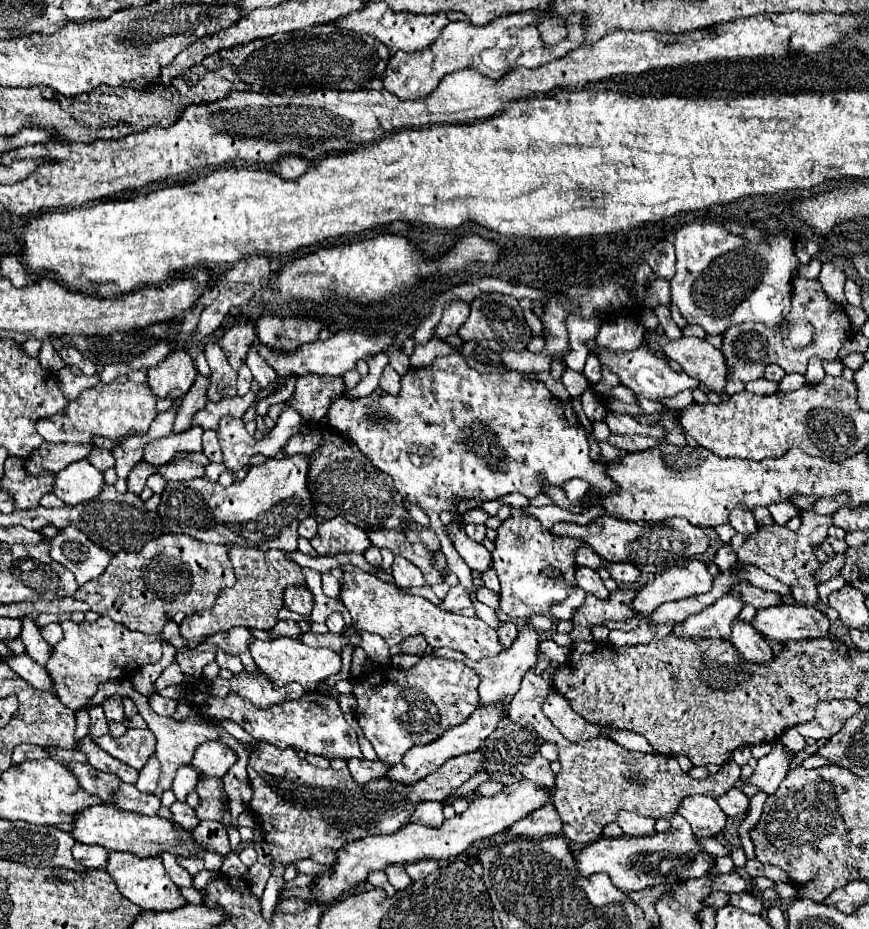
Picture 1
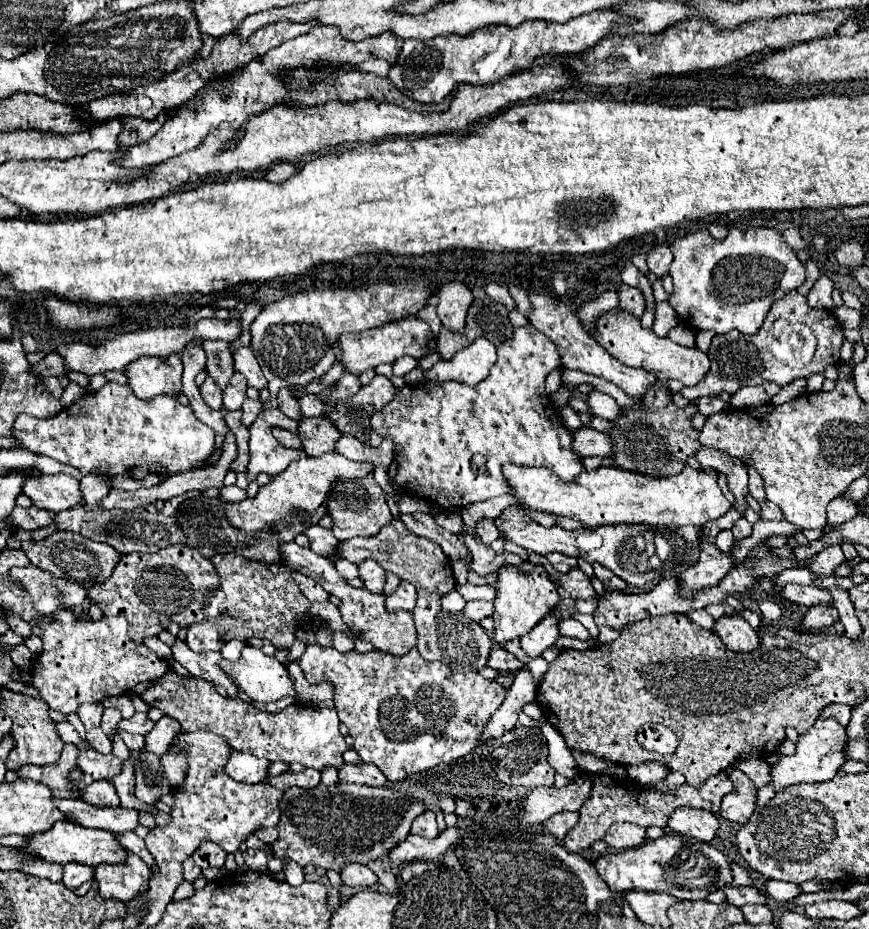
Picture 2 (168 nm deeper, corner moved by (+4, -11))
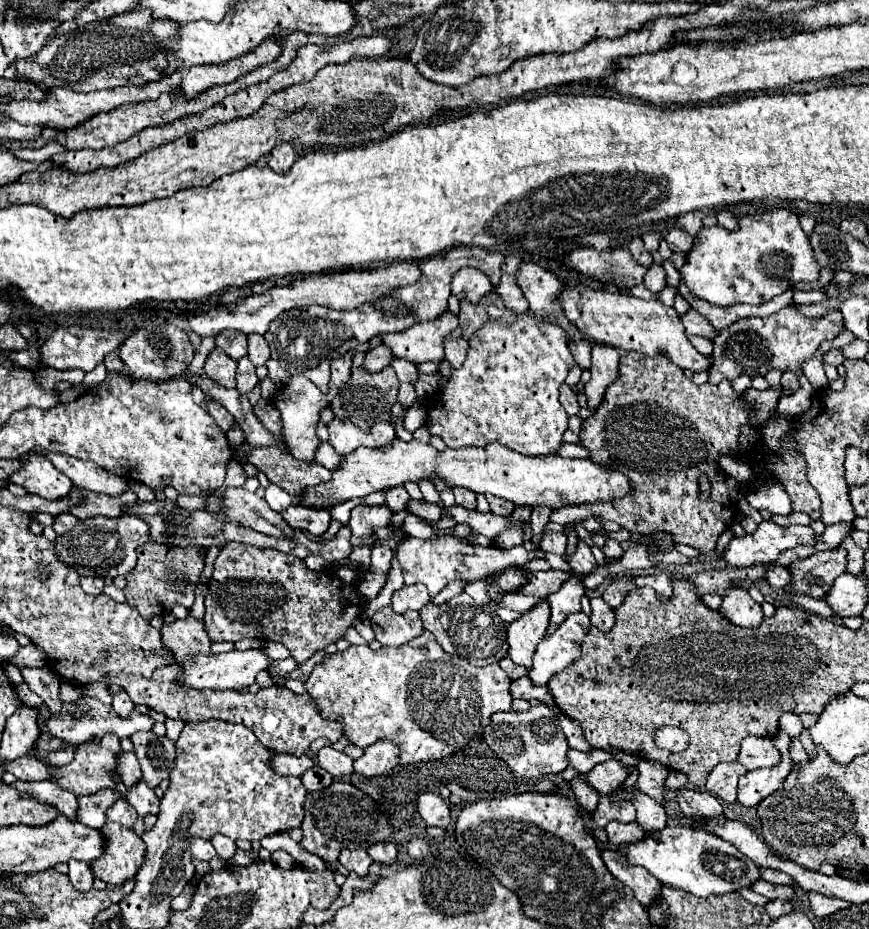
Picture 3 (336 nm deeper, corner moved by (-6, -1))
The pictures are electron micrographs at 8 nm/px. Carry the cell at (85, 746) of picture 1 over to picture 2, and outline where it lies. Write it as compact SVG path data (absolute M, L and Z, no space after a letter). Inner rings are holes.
M100 780L100 782L92 782L90 786L86 786L82 790L82 796L80 796L84 802L88 804L94 804L94 806L110 806L110 808L116 808L120 806L120 800L118 800L118 794L112 786L112 782L106 782L106 780Z

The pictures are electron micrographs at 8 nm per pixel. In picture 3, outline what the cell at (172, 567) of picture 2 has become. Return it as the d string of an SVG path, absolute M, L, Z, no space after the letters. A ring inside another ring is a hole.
M148 542L146 546L138 548L138 562L136 566L126 574L126 602L134 606L140 616L150 622L154 616L168 614L176 604L190 608L196 598L196 586L202 582L204 572L204 554L206 548L202 546L170 546L170 544L158 544Z

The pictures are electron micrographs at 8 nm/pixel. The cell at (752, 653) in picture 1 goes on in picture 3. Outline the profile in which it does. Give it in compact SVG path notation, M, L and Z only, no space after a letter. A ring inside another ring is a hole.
M732 588L722 600L720 614L740 628L758 628L764 620L760 604L756 604L744 588Z

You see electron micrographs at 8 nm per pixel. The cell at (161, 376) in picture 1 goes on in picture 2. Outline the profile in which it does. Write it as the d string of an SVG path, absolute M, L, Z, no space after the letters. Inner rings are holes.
M170 354L166 360L144 356L126 366L128 386L140 400L150 400L158 394L174 394L182 388L180 354Z

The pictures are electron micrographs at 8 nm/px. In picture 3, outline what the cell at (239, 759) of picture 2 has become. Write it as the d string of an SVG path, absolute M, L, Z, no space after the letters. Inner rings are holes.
M272 754L268 766L282 776L300 776L304 770L312 768L314 762L308 756L292 756L292 754Z

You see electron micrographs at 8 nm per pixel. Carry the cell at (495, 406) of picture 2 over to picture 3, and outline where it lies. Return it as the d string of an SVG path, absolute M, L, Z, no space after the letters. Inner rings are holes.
M518 314L518 318L512 324L500 324L500 322L492 322L492 320L484 322L480 326L480 330L476 330L472 334L468 356L466 356L466 362L462 364L462 368L454 370L450 380L448 380L448 384L444 388L436 390L430 396L430 404L426 406L426 412L428 412L426 414L426 426L428 426L430 434L432 436L440 436L446 442L446 446L450 446L450 448L458 448L458 446L478 446L478 448L484 448L490 442L498 442L498 444L502 444L502 446L506 446L510 450L516 450L520 454L554 454L554 452L558 452L560 446L564 444L562 436L564 436L564 432L568 428L568 414L566 414L566 410L562 408L562 404L558 400L558 388L564 382L564 378L568 376L568 370L576 364L574 358L572 358L568 342L570 342L570 338L568 338L568 334L560 326L544 322L544 320L538 320L532 314Z

